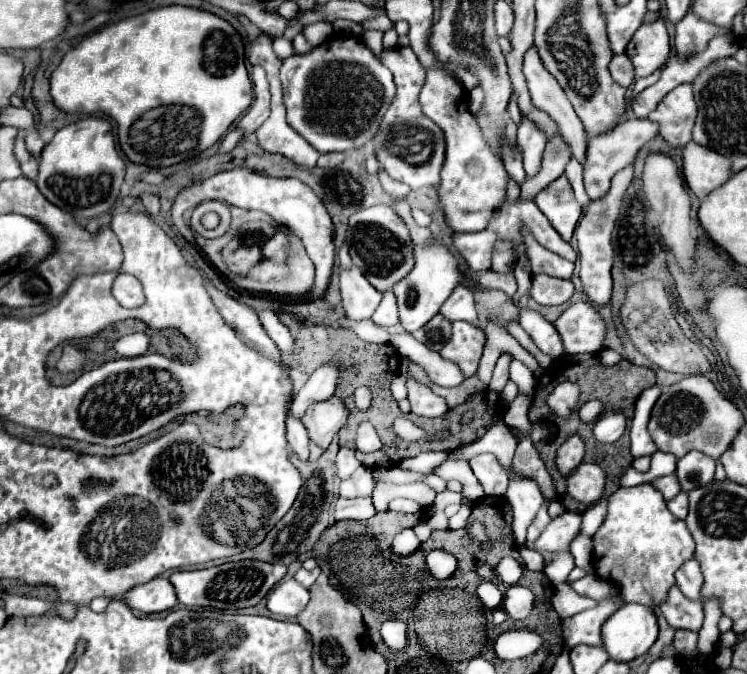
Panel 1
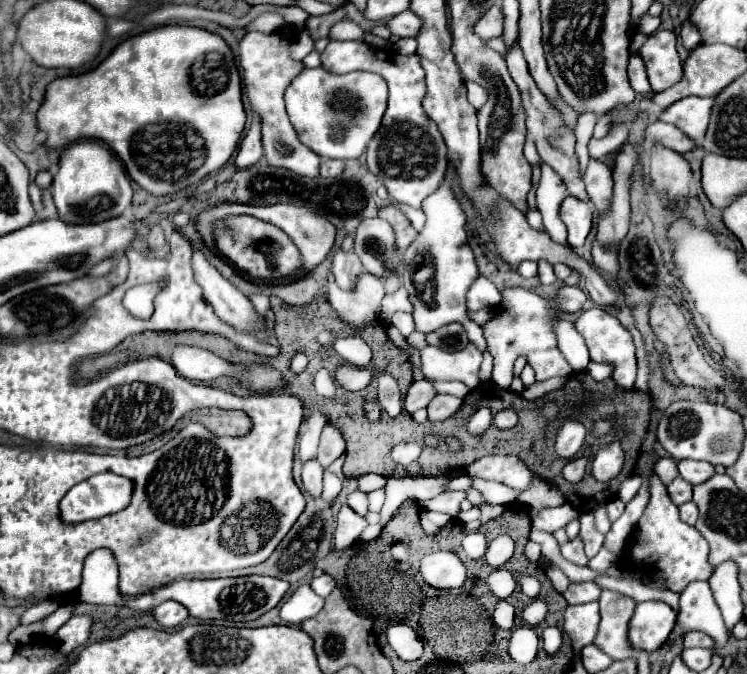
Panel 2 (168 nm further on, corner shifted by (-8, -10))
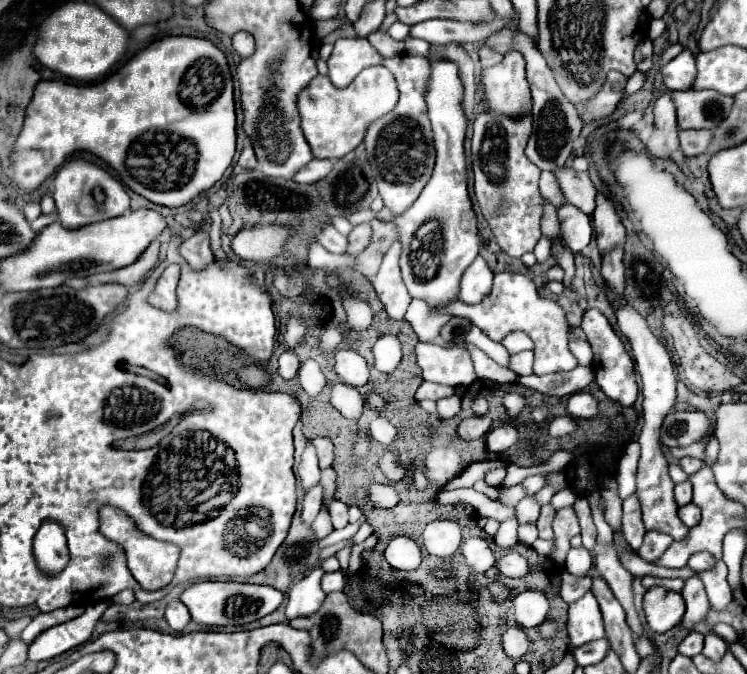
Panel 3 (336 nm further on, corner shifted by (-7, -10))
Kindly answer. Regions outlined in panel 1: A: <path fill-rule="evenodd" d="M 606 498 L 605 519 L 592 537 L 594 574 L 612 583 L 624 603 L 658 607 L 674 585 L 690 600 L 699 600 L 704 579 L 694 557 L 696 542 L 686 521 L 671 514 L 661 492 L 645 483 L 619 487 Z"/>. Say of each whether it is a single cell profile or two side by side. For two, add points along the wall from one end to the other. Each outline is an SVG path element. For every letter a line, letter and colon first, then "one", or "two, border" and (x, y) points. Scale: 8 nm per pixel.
A: two, border (693, 557), (691, 556), (687, 559), (674, 572), (676, 584)

